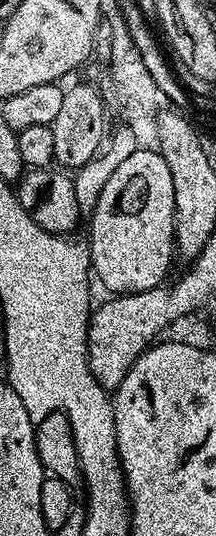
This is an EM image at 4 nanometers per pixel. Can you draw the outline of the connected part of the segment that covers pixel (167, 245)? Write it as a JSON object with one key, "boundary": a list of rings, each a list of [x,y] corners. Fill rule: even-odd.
{"boundary":[[[156,150],[130,151],[119,166],[107,178],[107,186],[99,194],[89,220],[89,258],[92,271],[101,279],[109,294],[146,292],[166,283],[169,263],[175,260],[173,243],[173,215],[175,214],[175,182],[171,182],[171,170]]]}

